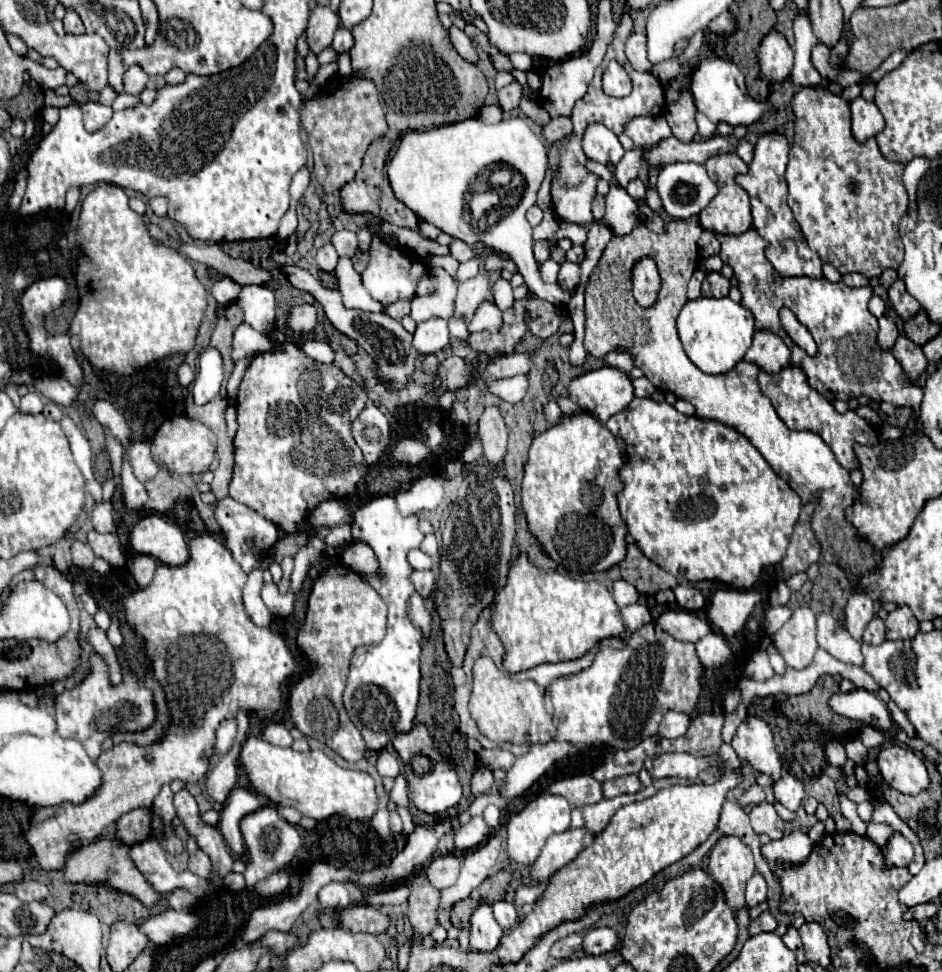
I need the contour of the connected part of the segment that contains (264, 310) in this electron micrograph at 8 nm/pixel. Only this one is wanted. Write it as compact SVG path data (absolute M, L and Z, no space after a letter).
M243 286L237 304L245 312L245 322L267 334L275 322L275 298L267 286Z

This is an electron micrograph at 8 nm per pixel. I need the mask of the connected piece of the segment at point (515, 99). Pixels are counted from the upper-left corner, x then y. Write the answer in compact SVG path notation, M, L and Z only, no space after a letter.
M513 82L505 88L501 88L497 92L497 100L499 100L499 106L505 110L505 112L511 112L515 108L519 108L519 98L521 98L521 86L519 82Z

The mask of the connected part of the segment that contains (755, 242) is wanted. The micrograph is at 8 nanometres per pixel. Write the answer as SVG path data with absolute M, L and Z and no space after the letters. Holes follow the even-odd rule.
M749 228L747 232L739 236L717 236L721 242L721 260L723 264L729 264L739 280L739 292L741 292L741 304L751 310L755 318L755 328L769 330L779 334L785 344L791 348L791 362L795 366L801 366L807 374L807 380L811 388L819 392L833 390L839 400L859 398L861 394L875 400L875 402L891 402L895 406L909 406L913 410L913 416L919 414L921 398L923 398L923 386L907 378L901 364L895 360L891 350L881 350L877 346L877 318L869 312L867 302L873 296L871 286L863 288L849 288L843 282L829 282L825 278L783 278L775 280L777 272L771 266L771 262L765 256L765 240L757 234L755 228ZM787 306L795 312L799 322L809 328L817 342L817 356L807 356L805 350L801 350L789 334L783 330L779 322L779 308Z

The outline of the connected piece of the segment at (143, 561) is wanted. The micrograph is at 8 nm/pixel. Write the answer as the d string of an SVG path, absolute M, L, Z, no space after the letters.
M139 554L139 556L135 556L133 562L131 562L131 574L133 574L133 578L137 580L137 584L139 584L141 588L147 586L147 584L153 580L155 568L157 568L157 560L155 560L153 556Z

